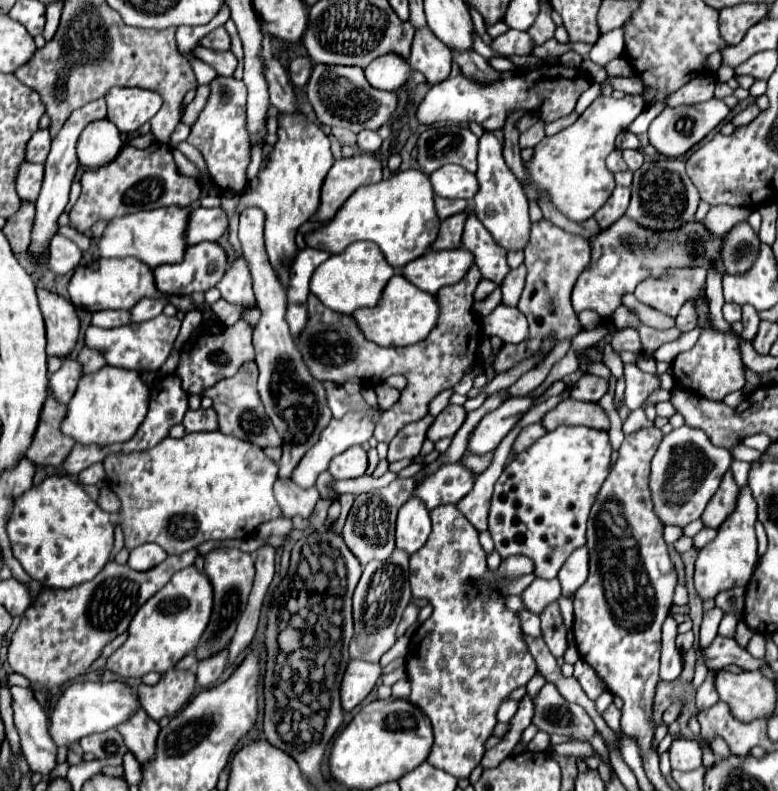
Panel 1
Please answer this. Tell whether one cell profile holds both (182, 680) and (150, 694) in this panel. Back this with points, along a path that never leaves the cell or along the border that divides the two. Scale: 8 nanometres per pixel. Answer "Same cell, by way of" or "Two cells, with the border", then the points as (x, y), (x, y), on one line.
Same cell, by way of (157, 702), (146, 696)

